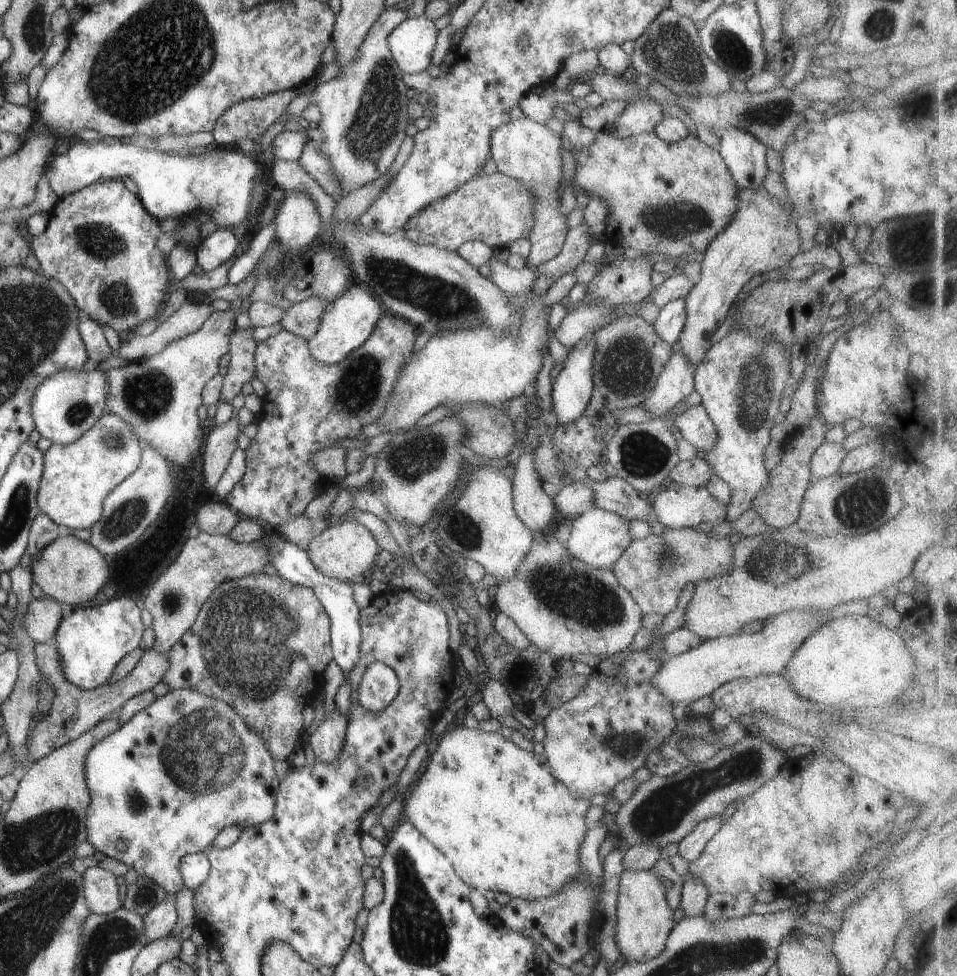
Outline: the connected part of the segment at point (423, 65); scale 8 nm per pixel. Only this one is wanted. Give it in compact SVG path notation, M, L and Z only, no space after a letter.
M424 15L404 19L387 38L397 65L405 73L426 71L438 32L436 23Z

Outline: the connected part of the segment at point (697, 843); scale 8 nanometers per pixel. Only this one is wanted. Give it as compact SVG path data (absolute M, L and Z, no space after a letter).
M721 814L699 822L679 843L678 852L689 863L695 861L704 850L705 844L722 826Z

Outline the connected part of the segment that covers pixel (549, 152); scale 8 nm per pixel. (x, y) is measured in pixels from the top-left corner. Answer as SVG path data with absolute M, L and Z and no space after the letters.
M522 115L517 119L510 119L501 124L490 134L489 154L497 164L497 170L506 176L525 182L535 196L533 206L534 224L529 234L531 251L526 258L527 264L539 267L561 253L565 243L565 236L570 230L567 225L567 216L560 212L560 200L564 179L561 171L563 143L561 135L548 129L546 125L534 122L531 118Z

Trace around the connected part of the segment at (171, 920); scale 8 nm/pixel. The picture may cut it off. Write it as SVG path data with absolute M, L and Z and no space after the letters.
M176 894L168 896L143 916L145 936L148 942L167 937L172 932L172 928L176 926L178 913L175 898Z

